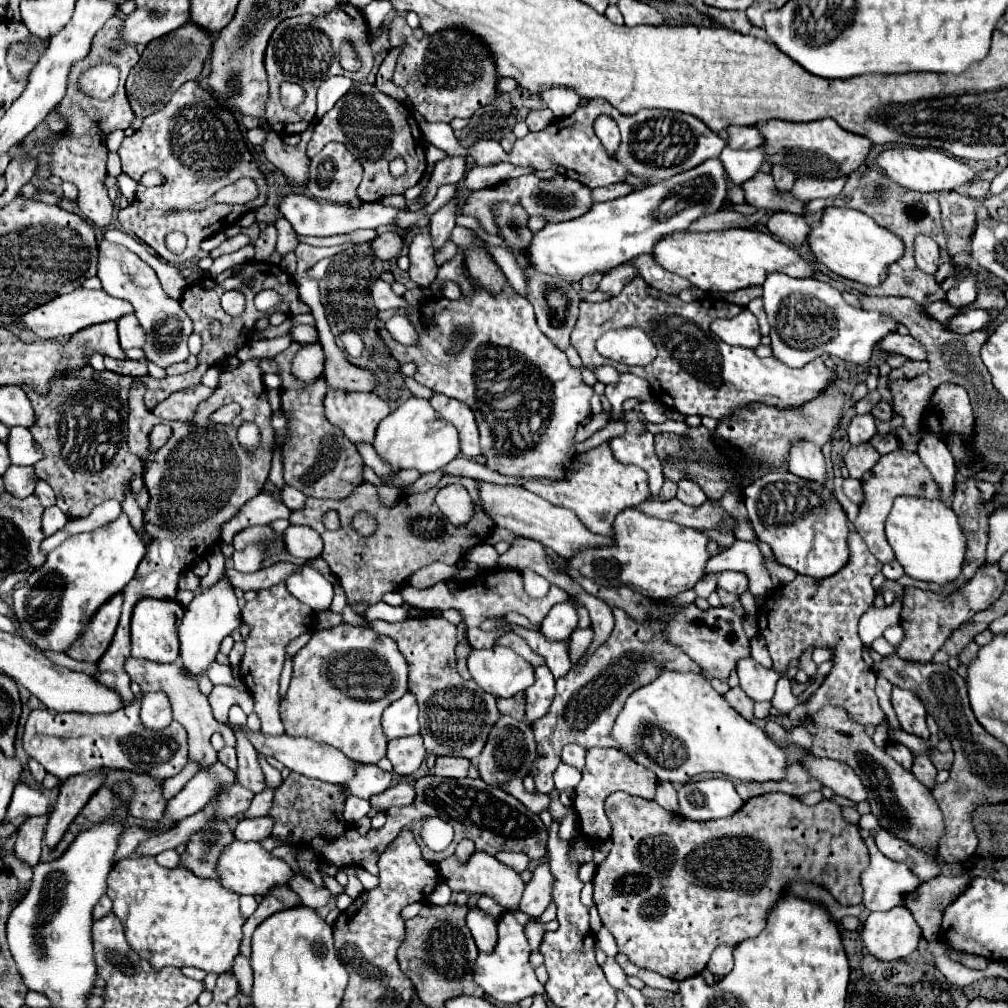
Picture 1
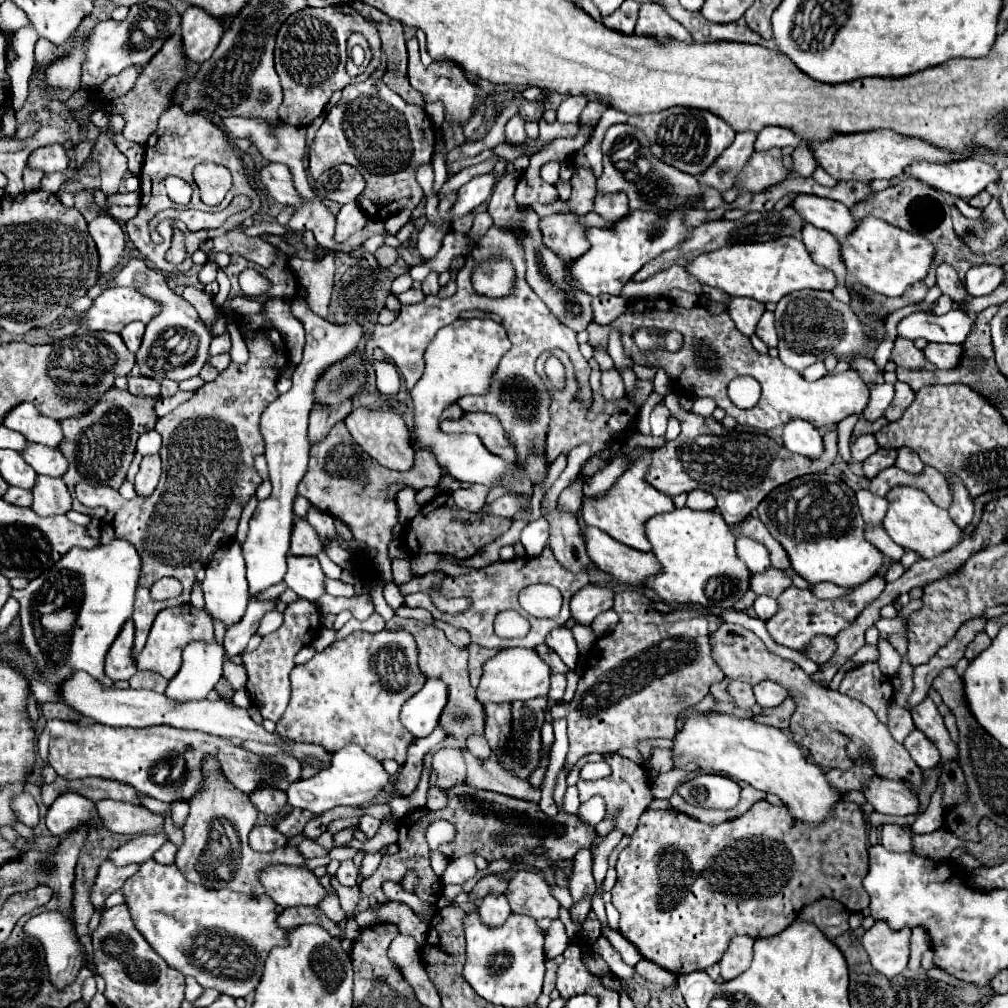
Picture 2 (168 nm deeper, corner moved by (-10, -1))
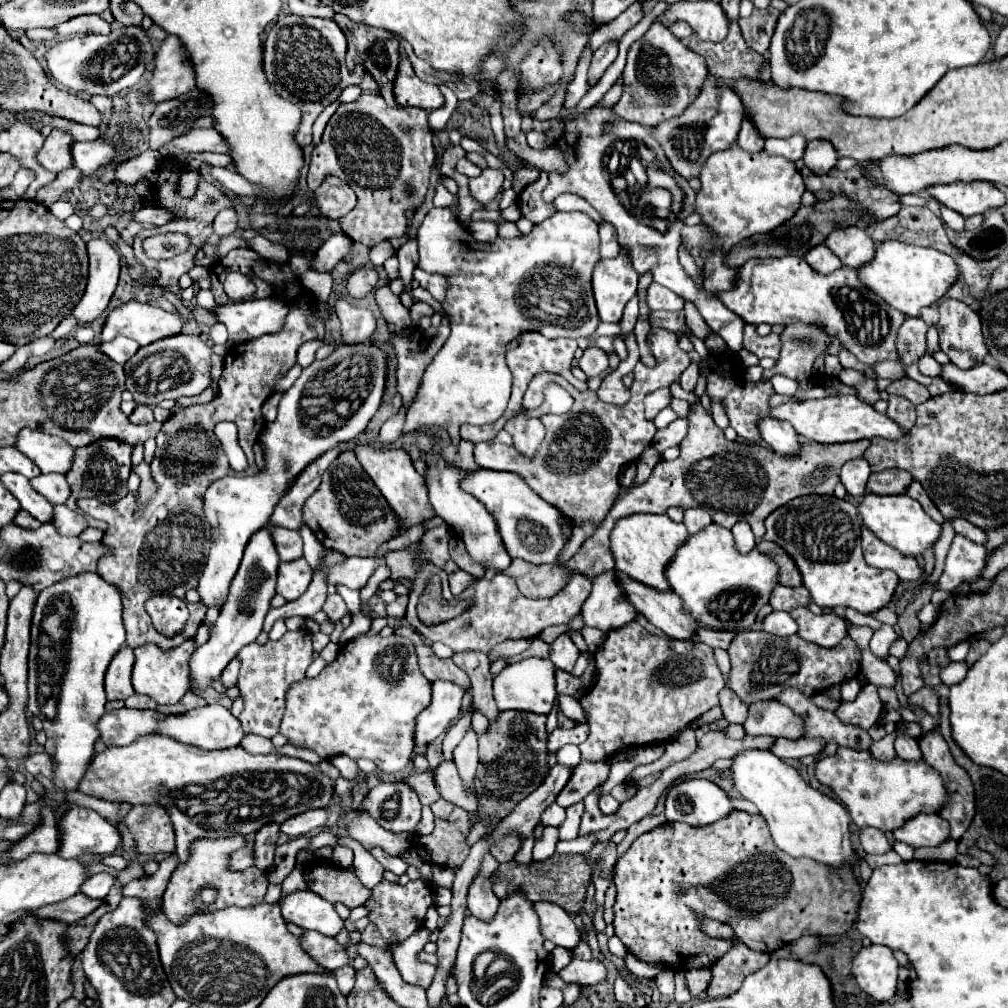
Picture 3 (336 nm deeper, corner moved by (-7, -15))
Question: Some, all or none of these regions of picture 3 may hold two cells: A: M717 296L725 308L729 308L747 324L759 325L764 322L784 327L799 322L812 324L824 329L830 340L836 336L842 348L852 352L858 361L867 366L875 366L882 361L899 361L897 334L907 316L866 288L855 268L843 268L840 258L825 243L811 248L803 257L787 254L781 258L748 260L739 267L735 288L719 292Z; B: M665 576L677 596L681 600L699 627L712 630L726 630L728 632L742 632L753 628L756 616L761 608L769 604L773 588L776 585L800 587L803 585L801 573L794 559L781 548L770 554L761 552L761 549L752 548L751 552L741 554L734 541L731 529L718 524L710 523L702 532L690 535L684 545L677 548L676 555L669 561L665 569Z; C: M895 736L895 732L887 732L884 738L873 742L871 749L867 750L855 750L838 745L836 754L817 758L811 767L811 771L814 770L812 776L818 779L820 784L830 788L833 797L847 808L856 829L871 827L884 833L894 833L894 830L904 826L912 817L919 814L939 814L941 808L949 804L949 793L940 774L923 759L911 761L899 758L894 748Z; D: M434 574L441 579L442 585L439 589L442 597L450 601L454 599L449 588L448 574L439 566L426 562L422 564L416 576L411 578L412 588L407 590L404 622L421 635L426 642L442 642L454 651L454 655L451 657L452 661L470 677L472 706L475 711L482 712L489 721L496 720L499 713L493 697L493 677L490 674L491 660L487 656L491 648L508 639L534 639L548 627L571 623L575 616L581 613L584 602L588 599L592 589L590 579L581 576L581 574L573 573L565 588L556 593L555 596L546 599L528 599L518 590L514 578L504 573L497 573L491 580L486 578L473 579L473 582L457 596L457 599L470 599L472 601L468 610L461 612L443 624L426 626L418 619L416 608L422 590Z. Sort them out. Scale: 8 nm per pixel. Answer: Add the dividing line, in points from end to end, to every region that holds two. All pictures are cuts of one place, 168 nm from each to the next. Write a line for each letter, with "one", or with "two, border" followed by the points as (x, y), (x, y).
A: two, border (803, 257), (813, 269), (821, 273), (830, 273), (842, 267)
B: two, border (769, 554), (778, 568), (779, 584)
C: two, border (870, 749), (869, 752), (881, 760), (888, 760), (896, 755)
D: two, border (454, 653), (457, 651), (479, 650), (486, 654)

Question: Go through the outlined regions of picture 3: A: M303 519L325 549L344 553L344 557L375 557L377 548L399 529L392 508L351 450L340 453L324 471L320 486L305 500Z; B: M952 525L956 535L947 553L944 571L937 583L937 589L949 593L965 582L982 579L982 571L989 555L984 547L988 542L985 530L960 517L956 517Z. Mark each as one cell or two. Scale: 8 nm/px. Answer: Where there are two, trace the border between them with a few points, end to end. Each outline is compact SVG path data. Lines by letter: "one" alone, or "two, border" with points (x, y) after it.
A: one
B: two, border (956, 534), (960, 533), (983, 546)

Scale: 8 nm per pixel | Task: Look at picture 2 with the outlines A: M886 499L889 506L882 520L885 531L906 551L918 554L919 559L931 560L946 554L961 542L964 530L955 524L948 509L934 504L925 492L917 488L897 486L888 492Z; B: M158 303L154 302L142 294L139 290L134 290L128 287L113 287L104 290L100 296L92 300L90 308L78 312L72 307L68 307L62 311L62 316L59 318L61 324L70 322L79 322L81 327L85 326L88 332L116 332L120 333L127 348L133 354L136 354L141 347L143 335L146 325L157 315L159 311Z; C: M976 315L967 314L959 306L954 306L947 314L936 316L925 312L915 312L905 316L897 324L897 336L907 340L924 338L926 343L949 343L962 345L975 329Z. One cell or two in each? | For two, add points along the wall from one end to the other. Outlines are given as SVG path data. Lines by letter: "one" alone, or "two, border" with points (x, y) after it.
A: one
B: two, border (146, 324), (134, 320), (129, 322), (119, 332)
C: one

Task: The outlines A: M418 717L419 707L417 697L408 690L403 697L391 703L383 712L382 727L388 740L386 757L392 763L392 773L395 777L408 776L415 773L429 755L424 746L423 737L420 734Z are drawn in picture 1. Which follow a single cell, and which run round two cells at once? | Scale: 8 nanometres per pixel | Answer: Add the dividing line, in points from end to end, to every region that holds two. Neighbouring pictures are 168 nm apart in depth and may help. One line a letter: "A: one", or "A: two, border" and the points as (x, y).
A: two, border (419, 734), (399, 736), (388, 740)

